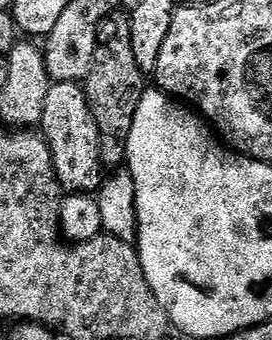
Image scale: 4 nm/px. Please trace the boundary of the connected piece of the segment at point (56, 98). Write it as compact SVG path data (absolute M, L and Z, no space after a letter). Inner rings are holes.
M57 81L50 85L46 100L43 101L39 131L47 144L48 158L53 158L53 171L58 179L56 182L61 182L66 192L89 193L102 182L101 145L93 122L95 116L80 82Z

